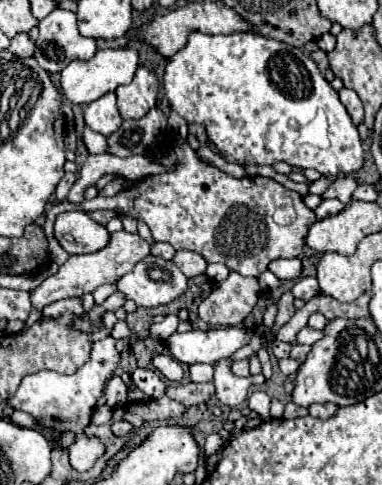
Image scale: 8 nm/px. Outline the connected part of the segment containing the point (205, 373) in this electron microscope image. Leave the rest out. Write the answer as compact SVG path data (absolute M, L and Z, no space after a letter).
M191 364L191 380L193 382L211 382L213 380L213 366L211 364Z

